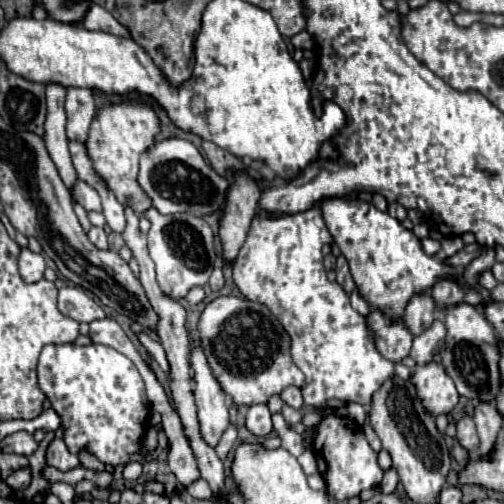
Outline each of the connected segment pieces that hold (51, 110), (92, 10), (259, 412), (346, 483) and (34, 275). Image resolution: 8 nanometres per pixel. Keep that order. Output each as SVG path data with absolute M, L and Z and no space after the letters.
M60 84L46 86L46 100L48 100L48 116L44 122L44 142L52 162L56 164L62 182L68 190L74 188L78 174L72 166L70 152L68 152L68 136L66 136L66 112L64 112L64 98L66 88Z
M90 4L86 16L82 18L82 26L88 28L88 30L102 30L102 32L110 32L110 34L116 34L116 36L130 38L128 30L122 24L118 24L114 20L114 16L110 16L110 12L104 10L98 4Z
M254 404L248 408L246 428L258 438L266 438L272 432L272 414L266 404Z
M336 414L326 416L318 426L316 426L316 438L314 438L314 454L318 460L318 468L322 478L326 480L328 494L336 500L346 500L362 490L368 490L382 480L382 468L376 462L376 452L370 448L368 440L364 438L362 428L350 420L350 418L340 418Z
M24 248L20 252L20 260L18 260L18 266L20 266L20 276L24 282L32 284L32 282L38 282L44 278L44 258L40 254L34 254L30 252L28 248Z

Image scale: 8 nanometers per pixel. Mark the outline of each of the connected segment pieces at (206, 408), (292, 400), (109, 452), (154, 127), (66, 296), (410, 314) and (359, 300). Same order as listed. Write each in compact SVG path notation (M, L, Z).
M192 340L192 356L190 364L196 376L194 386L194 398L196 398L196 410L198 410L198 424L200 424L200 436L208 446L216 446L224 434L224 430L230 426L228 418L228 406L226 406L226 394L212 376L212 370L206 362L204 350L200 348L198 340Z
M290 386L290 388L286 388L282 394L282 400L284 400L284 404L288 404L288 406L292 406L292 408L302 408L304 406L304 400L302 400L302 394L300 394L300 388L296 388L296 386Z
M102 344L46 346L36 372L38 386L62 420L64 442L70 452L78 454L86 448L86 452L110 466L124 466L140 452L150 402L144 380L128 356Z
M122 102L122 104L112 104L108 108L102 108L98 112L98 116L92 122L90 136L86 140L86 148L94 162L96 172L108 182L118 202L130 204L138 214L150 208L150 198L144 194L144 190L136 182L138 160L140 160L140 154L154 144L158 132L160 132L160 120L150 106L144 106L138 102Z
M64 286L58 290L58 310L76 322L94 322L106 318L102 306L98 306L80 286Z
M416 294L410 300L406 314L404 314L406 328L410 328L410 332L414 336L418 336L418 332L424 332L434 322L434 318L436 318L434 310L436 310L436 304L430 294Z
M354 290L352 292L352 296L350 296L350 302L352 302L352 308L366 320L366 324L368 324L368 314L370 314L370 308L368 308L368 304L364 302L364 298L358 294L358 290Z

